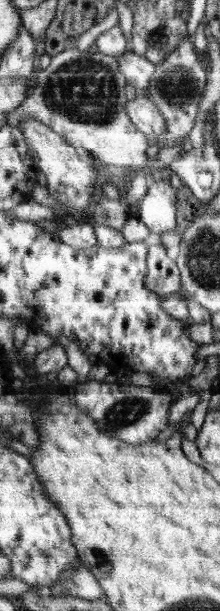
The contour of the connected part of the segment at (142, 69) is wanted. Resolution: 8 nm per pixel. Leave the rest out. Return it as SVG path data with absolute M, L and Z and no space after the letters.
M134 51L119 57L119 63L121 71L127 76L127 84L135 87L139 93L146 92L156 76L156 64Z

